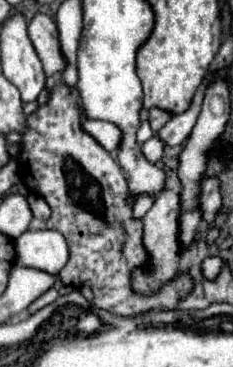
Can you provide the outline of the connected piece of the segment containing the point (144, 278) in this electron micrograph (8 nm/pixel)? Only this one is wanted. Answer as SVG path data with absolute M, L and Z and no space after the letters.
M168 189L160 191L154 199L152 209L144 215L144 249L148 255L148 261L144 267L136 267L132 271L132 289L138 295L154 295L172 281L178 261L180 261L180 243L178 243L178 213L180 213L180 199L178 193L172 193Z

